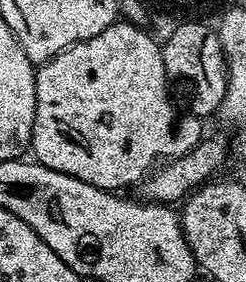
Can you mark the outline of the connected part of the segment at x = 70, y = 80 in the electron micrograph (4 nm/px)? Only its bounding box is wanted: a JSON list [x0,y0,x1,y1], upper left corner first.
[30,19,203,191]

